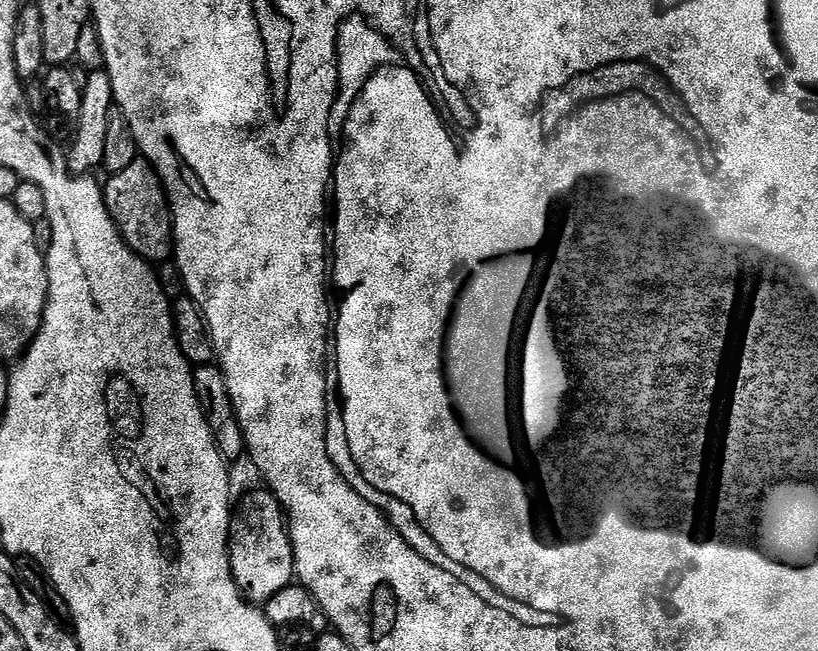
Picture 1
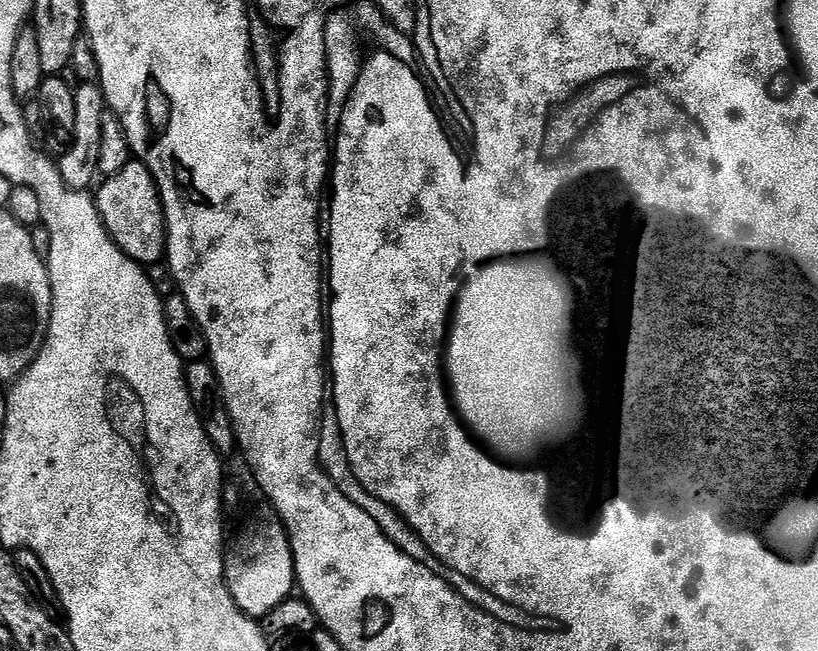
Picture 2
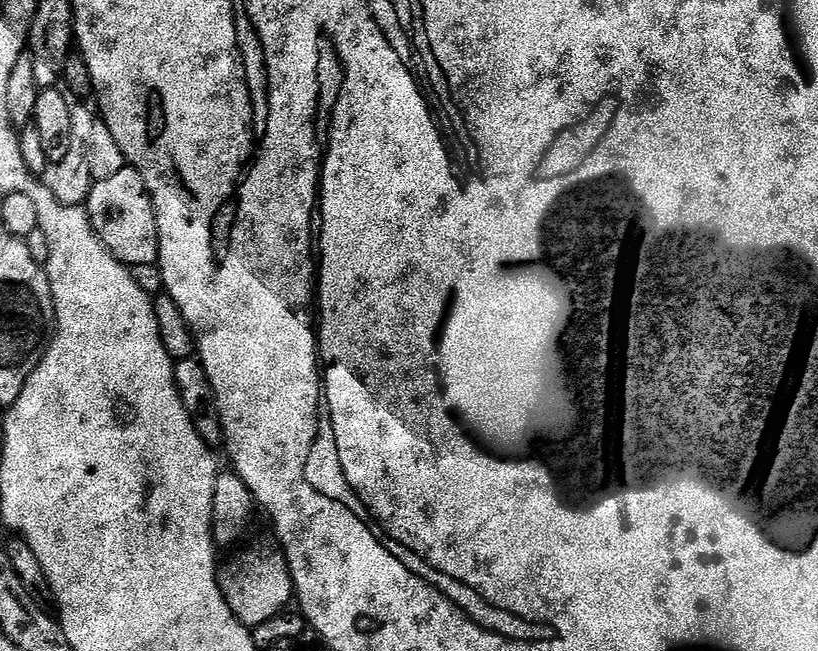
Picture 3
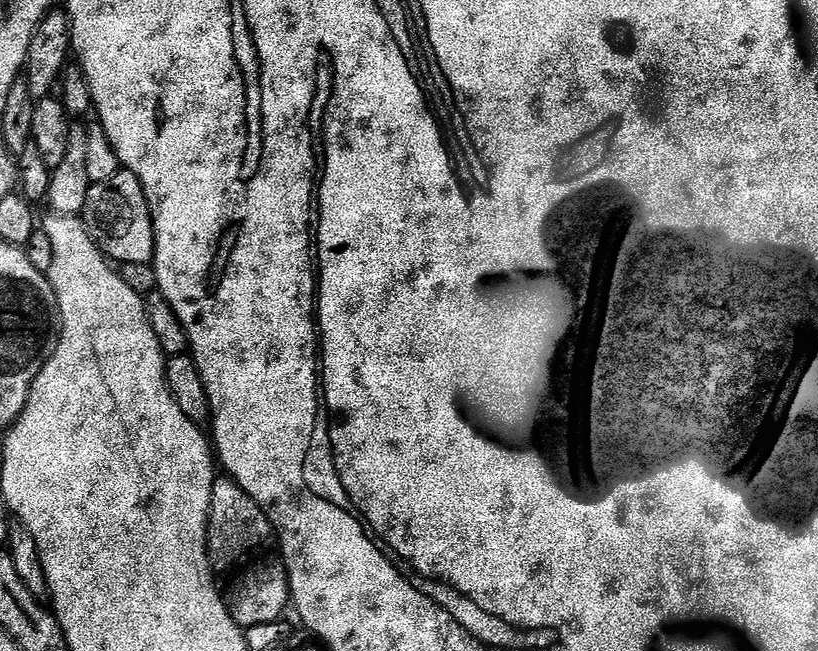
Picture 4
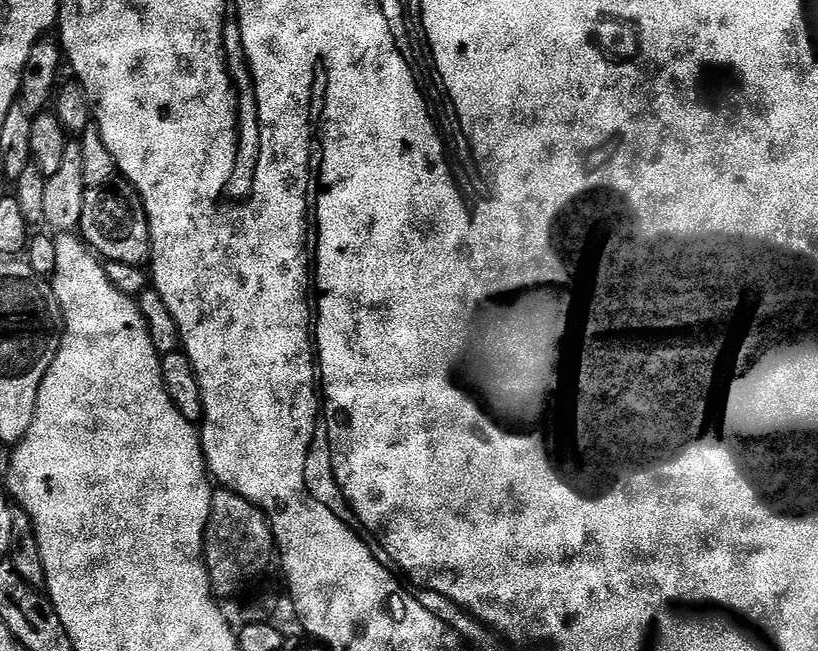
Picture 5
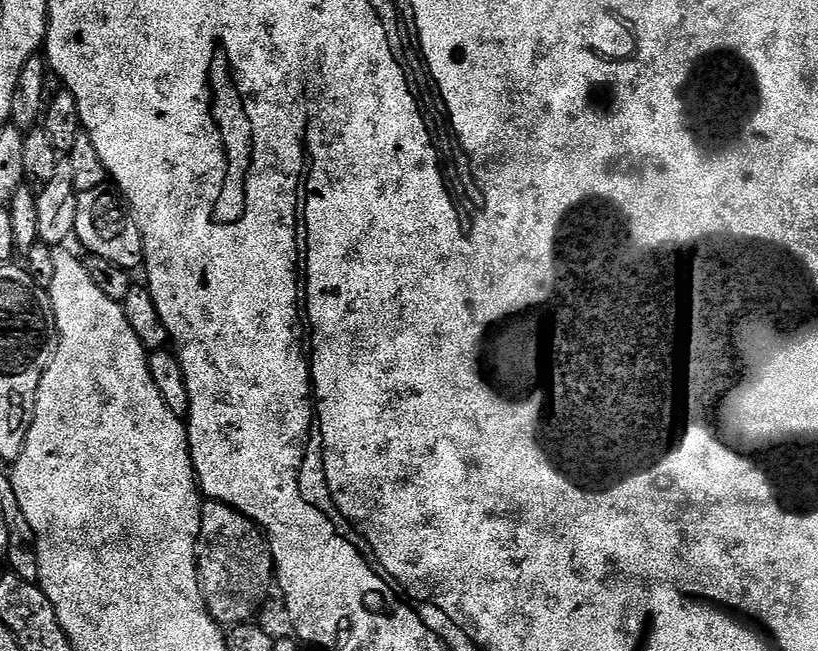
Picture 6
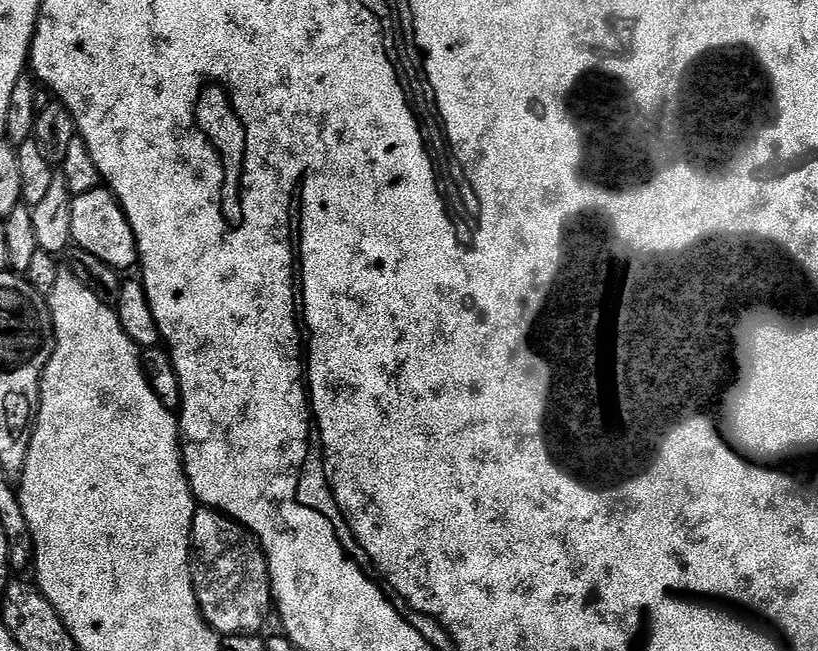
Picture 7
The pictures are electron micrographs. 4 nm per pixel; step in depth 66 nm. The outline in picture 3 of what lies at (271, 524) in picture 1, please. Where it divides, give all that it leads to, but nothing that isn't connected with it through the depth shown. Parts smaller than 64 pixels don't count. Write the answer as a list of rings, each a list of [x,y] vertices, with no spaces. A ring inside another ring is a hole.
[[[279,547],[248,548],[236,556],[219,573],[220,589],[230,610],[249,629],[257,628],[266,618],[274,618],[293,603],[294,589],[288,560]]]

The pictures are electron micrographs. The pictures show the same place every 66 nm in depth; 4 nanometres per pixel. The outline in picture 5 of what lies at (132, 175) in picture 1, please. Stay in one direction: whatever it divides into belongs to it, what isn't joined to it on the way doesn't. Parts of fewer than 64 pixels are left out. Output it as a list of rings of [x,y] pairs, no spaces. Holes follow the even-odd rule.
[[[113,178],[102,186],[85,191],[82,218],[80,219],[78,232],[93,253],[99,254],[105,261],[140,266],[149,259],[152,239],[148,233],[148,219],[144,213],[144,203],[140,200],[135,188],[123,178]]]

